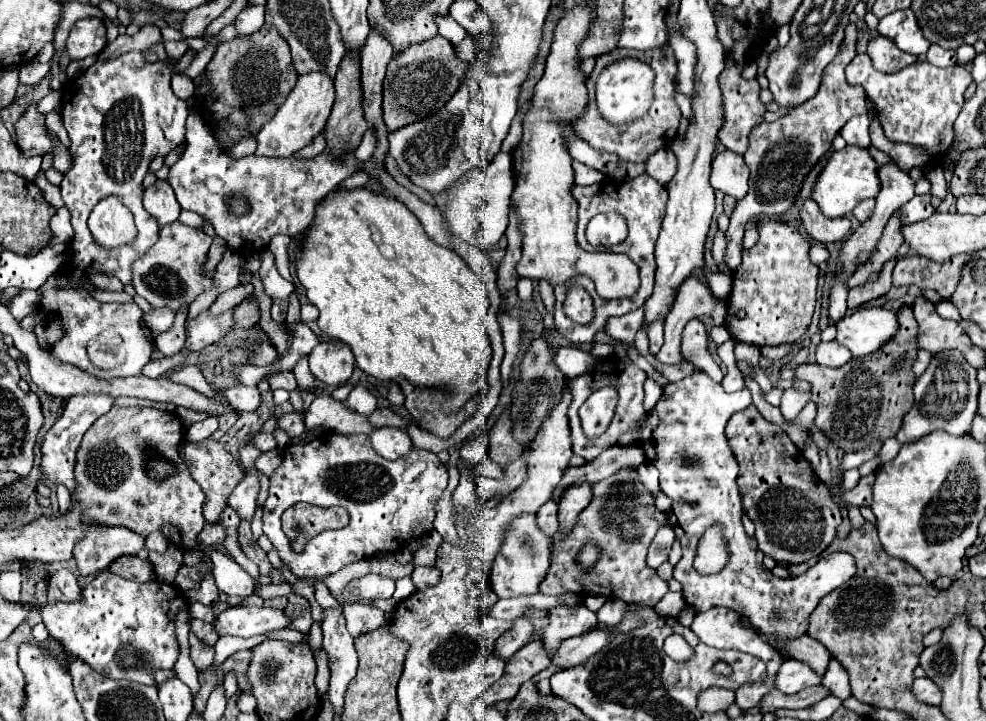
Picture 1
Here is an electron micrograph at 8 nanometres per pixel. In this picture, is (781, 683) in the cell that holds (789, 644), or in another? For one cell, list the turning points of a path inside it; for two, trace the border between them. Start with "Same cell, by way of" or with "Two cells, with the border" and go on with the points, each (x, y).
Two cells, with the border (786, 657), (804, 660), (806, 663), (811, 664), (811, 666), (815, 668), (815, 670), (819, 672), (819, 674), (822, 676)

